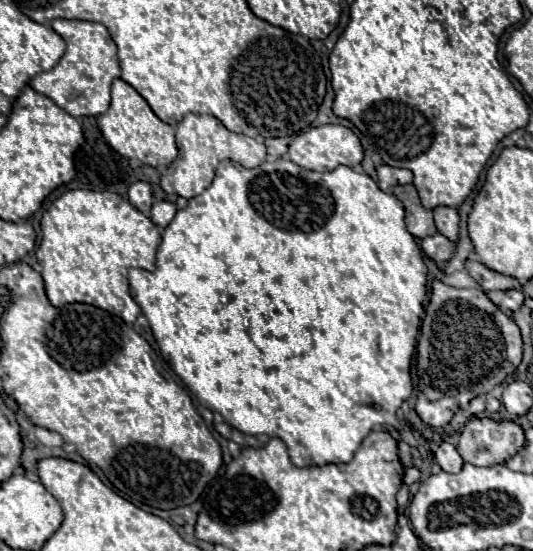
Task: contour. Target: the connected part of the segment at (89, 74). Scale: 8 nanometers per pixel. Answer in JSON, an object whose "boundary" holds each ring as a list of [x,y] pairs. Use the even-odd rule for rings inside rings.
{"boundary":[[[54,19],[50,25],[66,41],[66,51],[54,69],[34,75],[28,85],[34,91],[50,97],[60,109],[64,109],[72,117],[102,115],[110,105],[112,79],[120,77],[116,43],[112,41],[108,29],[102,23],[70,19]]]}

